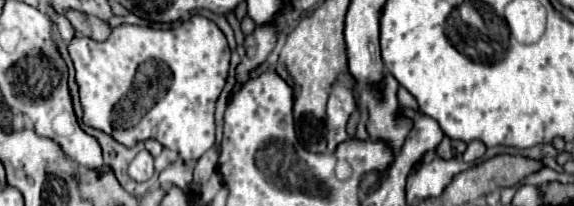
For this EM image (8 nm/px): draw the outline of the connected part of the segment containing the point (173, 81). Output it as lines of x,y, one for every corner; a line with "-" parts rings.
193,16
187,22
179,24
177,28
169,28
169,30
121,24
113,28
111,36
105,42
95,42
91,38
77,36
73,42
69,42
69,54
77,70
79,96
83,104
83,122
87,126
111,134
117,142
129,148
135,146
137,142
145,142
153,138
159,140
165,148
179,152
175,170
161,172
159,182
163,186
175,184
187,190
193,178
195,162
203,156
203,152
207,152
215,144
213,114
215,114
217,98
221,96
221,90
229,74
231,50
217,24
203,16

